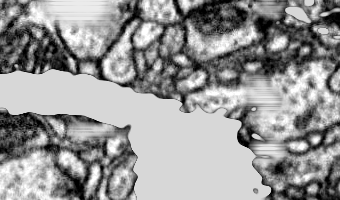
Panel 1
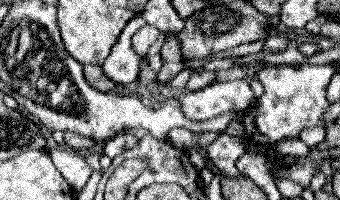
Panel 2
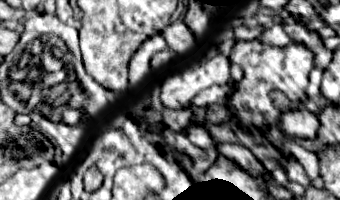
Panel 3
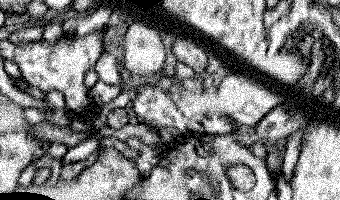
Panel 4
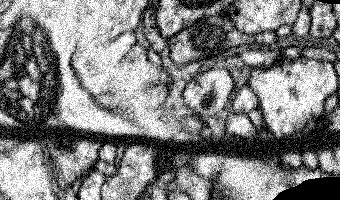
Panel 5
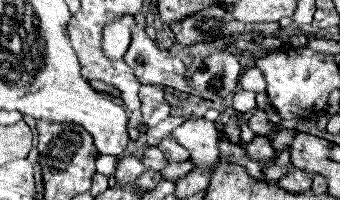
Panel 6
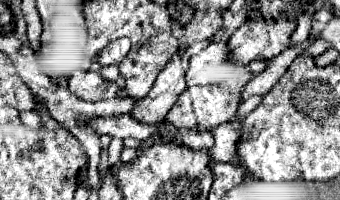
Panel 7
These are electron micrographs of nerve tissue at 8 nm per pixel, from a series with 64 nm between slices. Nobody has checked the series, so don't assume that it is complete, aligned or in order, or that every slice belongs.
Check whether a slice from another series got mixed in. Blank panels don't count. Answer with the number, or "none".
7

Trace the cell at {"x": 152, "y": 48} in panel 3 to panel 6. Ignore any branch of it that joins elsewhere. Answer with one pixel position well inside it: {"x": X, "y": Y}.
{"x": 115, "y": 42}

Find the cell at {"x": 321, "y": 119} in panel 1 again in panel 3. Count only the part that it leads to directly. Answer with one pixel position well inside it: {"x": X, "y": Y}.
{"x": 266, "y": 67}

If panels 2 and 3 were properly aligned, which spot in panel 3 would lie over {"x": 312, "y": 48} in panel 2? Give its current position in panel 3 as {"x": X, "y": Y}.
{"x": 294, "y": 30}

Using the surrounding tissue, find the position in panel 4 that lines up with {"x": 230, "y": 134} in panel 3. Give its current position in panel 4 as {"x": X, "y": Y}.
{"x": 104, "y": 132}

